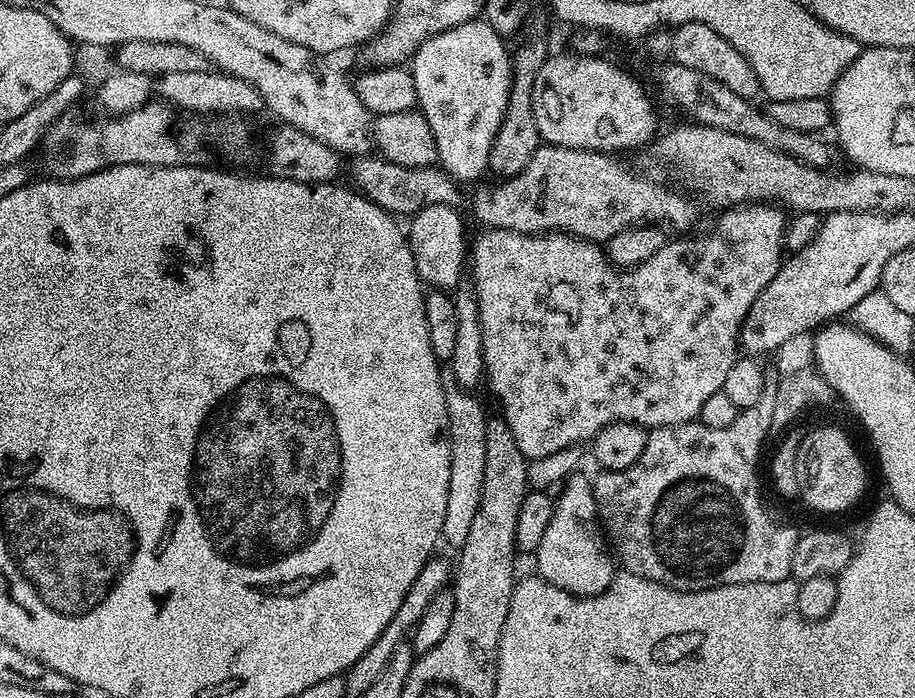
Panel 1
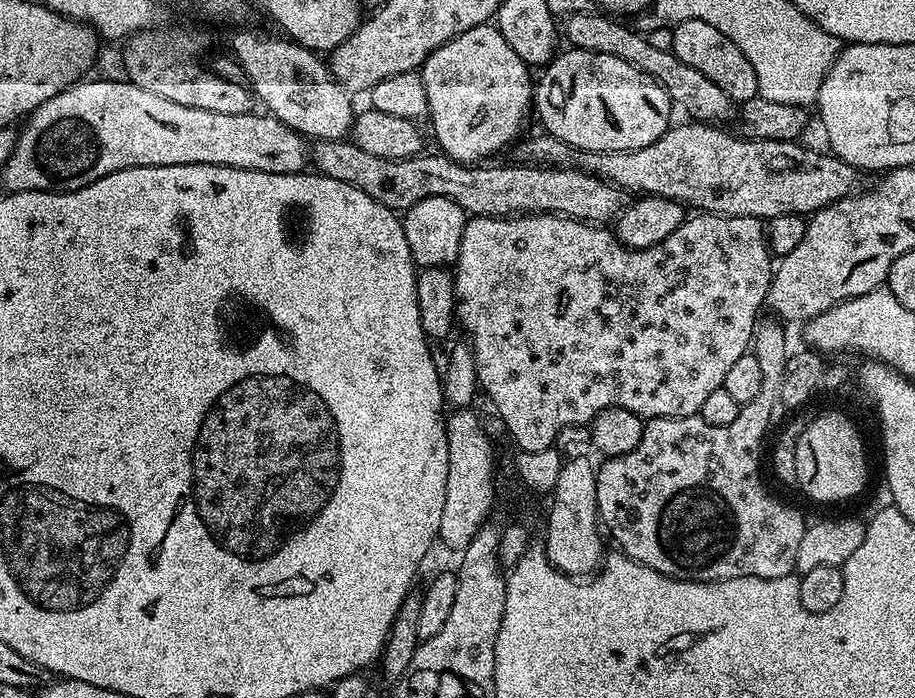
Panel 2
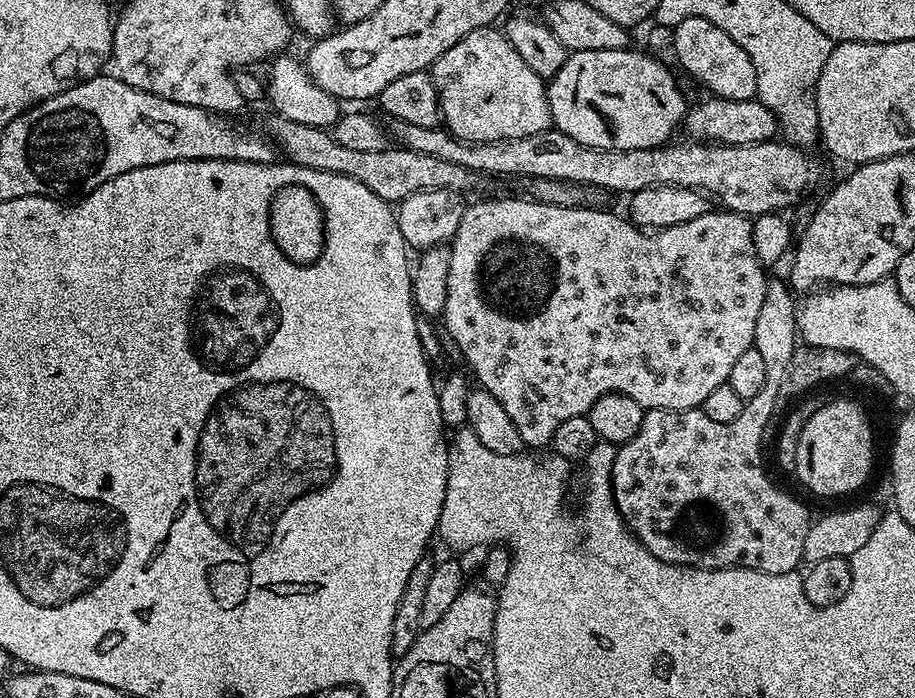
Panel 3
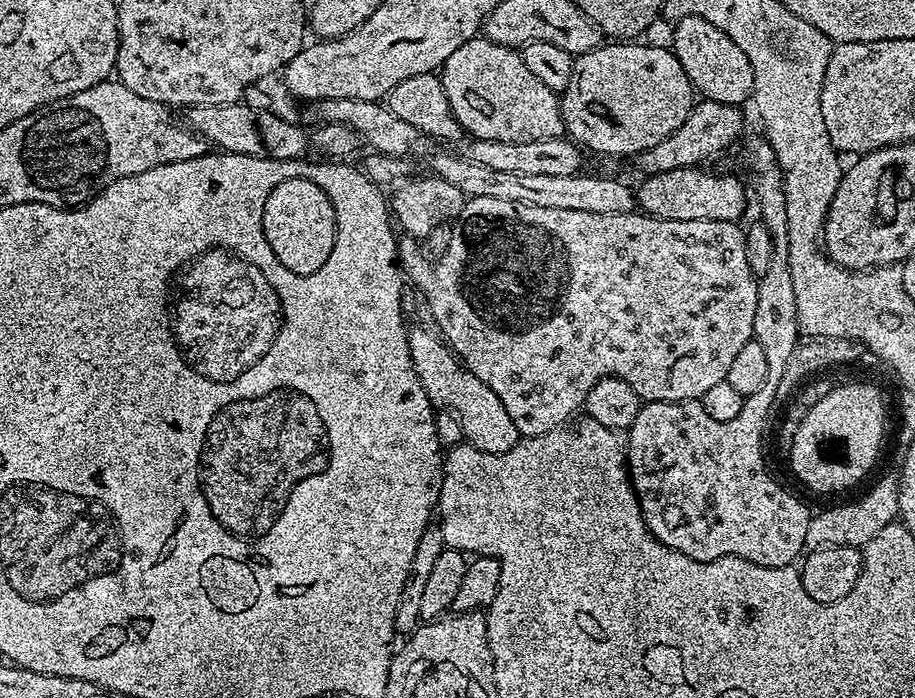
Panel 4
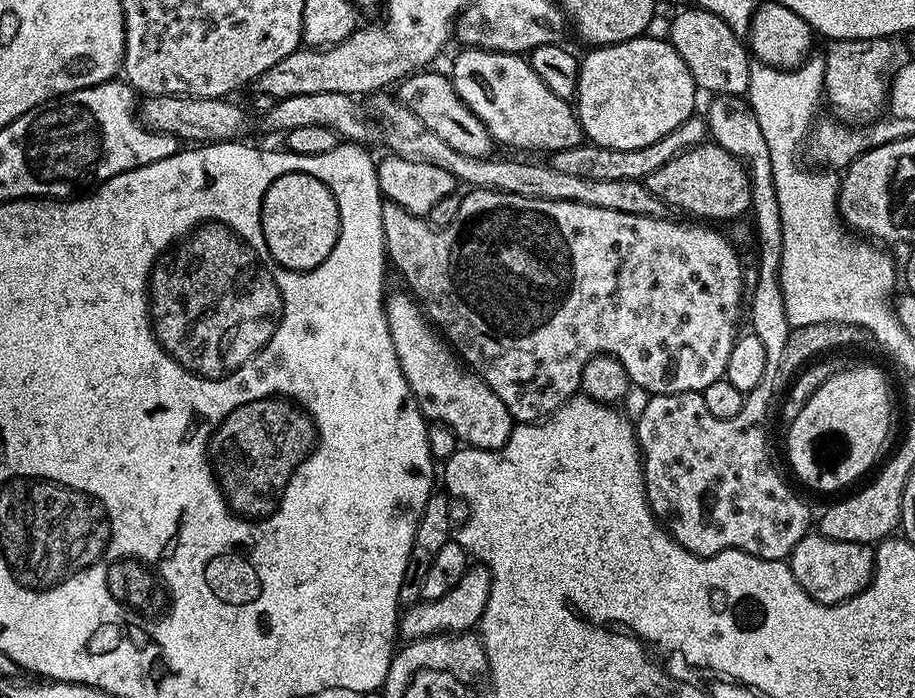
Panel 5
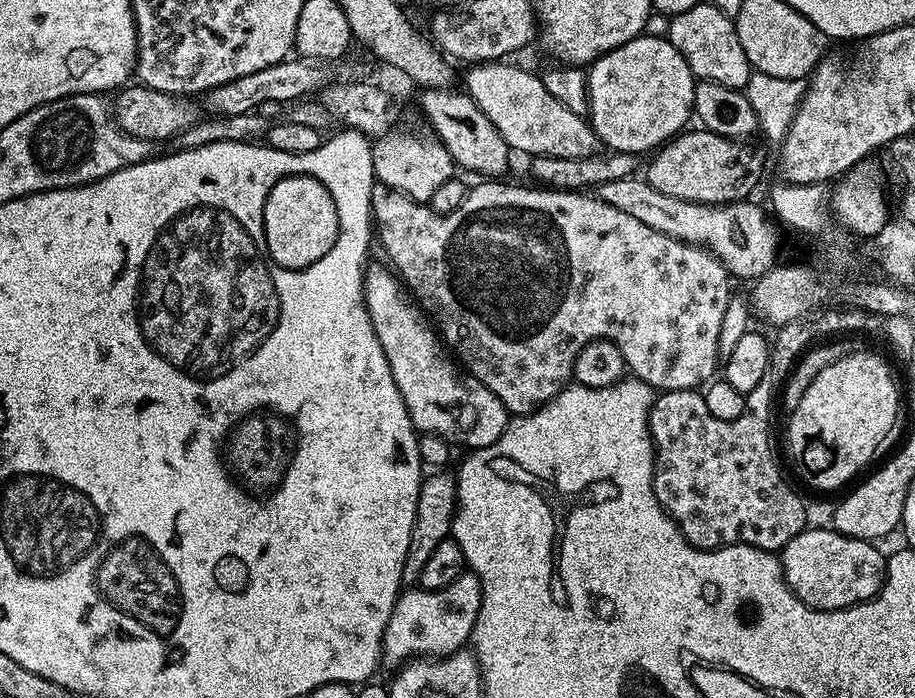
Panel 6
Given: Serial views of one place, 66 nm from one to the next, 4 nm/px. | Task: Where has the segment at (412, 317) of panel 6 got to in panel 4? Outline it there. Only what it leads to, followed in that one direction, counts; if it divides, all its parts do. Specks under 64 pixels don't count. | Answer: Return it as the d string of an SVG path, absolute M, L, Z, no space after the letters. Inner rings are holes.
M413 327L408 333L408 345L414 370L422 382L422 390L426 390L433 405L437 409L458 410L465 441L486 454L502 454L520 443L520 431L518 426L514 426L514 418L510 418L506 406L502 406L502 398L498 398L498 394L494 394L494 390L490 390L482 378L474 378L471 370L460 363L447 343L435 331L432 332Z

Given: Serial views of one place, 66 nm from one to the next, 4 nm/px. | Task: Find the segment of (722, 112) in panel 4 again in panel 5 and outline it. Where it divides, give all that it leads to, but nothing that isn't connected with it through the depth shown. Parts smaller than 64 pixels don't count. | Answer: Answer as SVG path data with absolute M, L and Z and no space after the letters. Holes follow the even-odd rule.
M693 114L682 126L670 130L658 142L650 142L650 146L642 146L638 150L614 150L613 148L603 148L591 142L578 145L577 148L567 148L558 150L547 157L546 163L554 170L565 174L576 174L578 178L607 179L613 182L623 180L647 181L654 170L662 170L666 162L670 162L680 152L685 152L688 148L693 148L696 144L705 143L709 135L705 117L700 114Z

